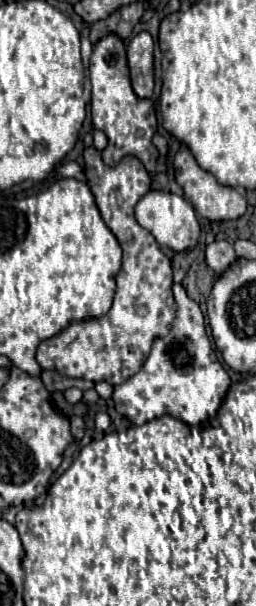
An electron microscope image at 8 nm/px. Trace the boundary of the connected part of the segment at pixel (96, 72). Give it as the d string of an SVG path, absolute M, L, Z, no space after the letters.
M109 34L95 44L89 72L91 72L91 86L93 86L93 92L91 92L93 126L103 130L109 140L107 148L103 150L103 162L107 166L115 166L123 156L135 156L151 172L157 164L157 148L151 144L151 138L157 130L155 108L151 100L137 98L137 94L131 88L127 54L119 36Z

